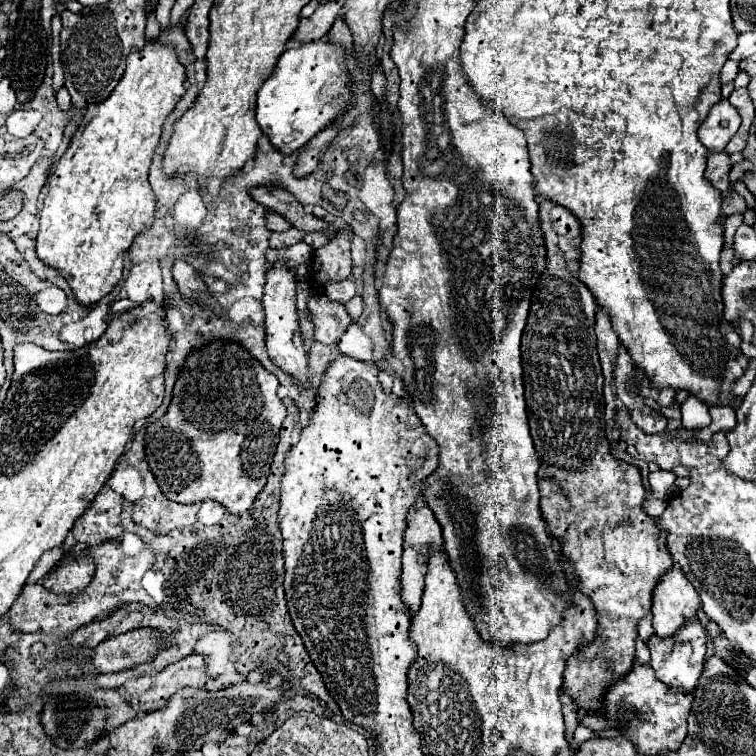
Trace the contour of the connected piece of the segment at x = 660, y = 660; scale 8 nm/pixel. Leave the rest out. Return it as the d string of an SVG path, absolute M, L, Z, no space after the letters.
M698 620L688 622L674 636L670 636L666 640L654 636L648 642L648 648L650 648L650 656L652 656L650 666L654 668L656 678L660 682L664 682L670 688L678 688L682 692L692 692L696 688L696 682L704 668L704 654L706 654L706 632Z

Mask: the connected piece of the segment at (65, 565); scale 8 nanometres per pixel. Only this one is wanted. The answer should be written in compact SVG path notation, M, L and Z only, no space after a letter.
M90 558L86 560L64 560L52 574L50 578L46 578L44 586L54 590L54 592L62 592L62 594L78 594L86 582L90 582L90 576L94 574L94 564Z

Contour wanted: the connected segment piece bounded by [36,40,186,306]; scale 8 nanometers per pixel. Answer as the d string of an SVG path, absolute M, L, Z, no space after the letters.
M148 40L142 50L130 52L126 60L128 60L126 70L124 70L118 86L116 86L114 92L110 94L110 98L98 102L98 106L88 106L88 108L86 108L84 118L82 118L78 130L74 132L74 136L72 136L72 140L70 140L70 146L68 146L66 152L52 164L50 174L48 174L48 180L46 180L46 190L48 190L48 192L46 192L44 200L42 200L42 208L40 208L40 214L38 214L38 218L40 218L40 230L38 230L38 238L36 238L36 242L38 242L38 244L36 244L38 258L40 258L42 262L58 268L58 270L62 272L62 276L68 280L70 288L74 290L76 300L78 300L80 304L86 304L86 306L88 306L88 304L94 304L94 302L98 302L100 298L104 298L106 294L110 294L110 290L112 290L112 288L118 284L118 280L122 278L124 262L120 260L120 254L130 248L130 244L132 244L132 240L134 240L134 236L136 236L138 232L142 232L146 226L150 226L150 224L154 222L154 194L152 194L150 184L148 184L148 168L150 168L150 164L152 164L152 154L154 154L154 150L156 150L156 146L158 146L158 140L160 140L160 128L162 128L166 116L174 110L174 106L176 106L176 102L180 100L180 96L186 92L186 86L184 86L184 82L186 82L186 66L180 64L180 60L178 60L176 50L174 50L172 44L166 44L166 42L162 42L162 40Z

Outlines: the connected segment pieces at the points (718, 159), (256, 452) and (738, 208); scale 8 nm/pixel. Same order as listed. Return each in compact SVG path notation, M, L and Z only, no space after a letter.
M724 150L722 152L708 152L708 170L706 170L706 178L722 192L722 194L728 194L730 192L730 170L732 170L732 164L730 164L730 154L726 154Z
M210 340L200 350L194 348L180 368L168 412L146 428L146 462L166 498L178 504L216 500L226 506L226 510L248 510L252 498L256 498L266 484L278 432L286 418L286 408L276 388L278 378L236 342Z
M740 196L724 198L724 204L722 204L722 216L734 214L734 212L744 212L744 210L746 210L746 202L744 202L744 198L740 198Z

